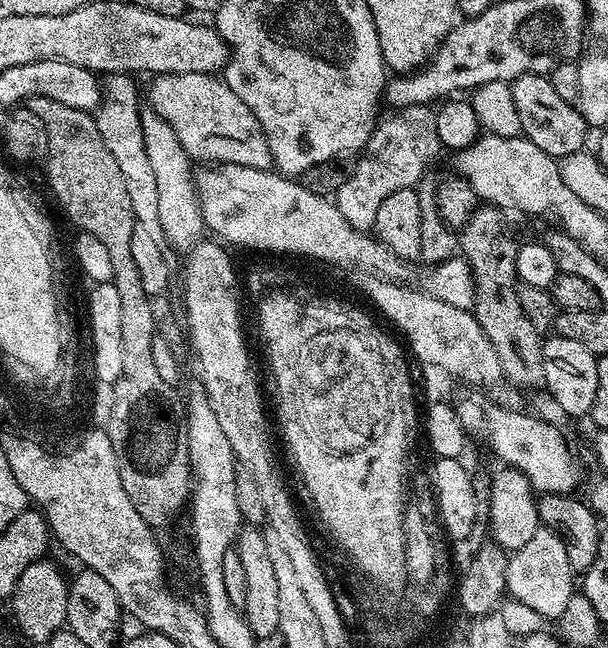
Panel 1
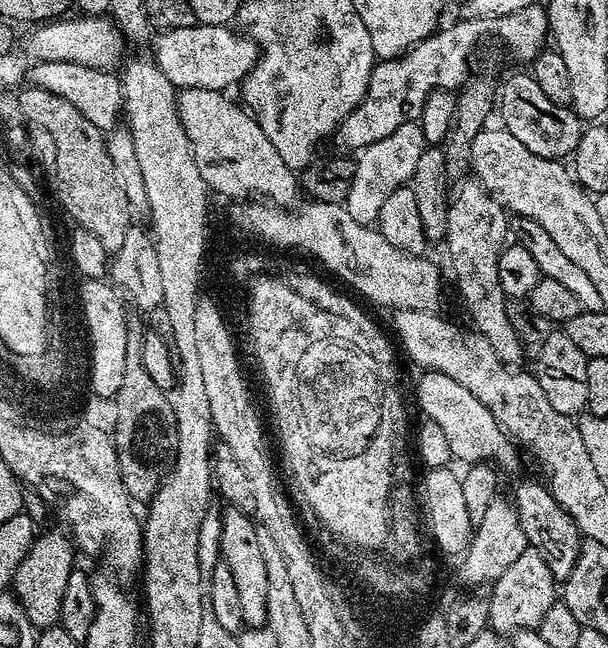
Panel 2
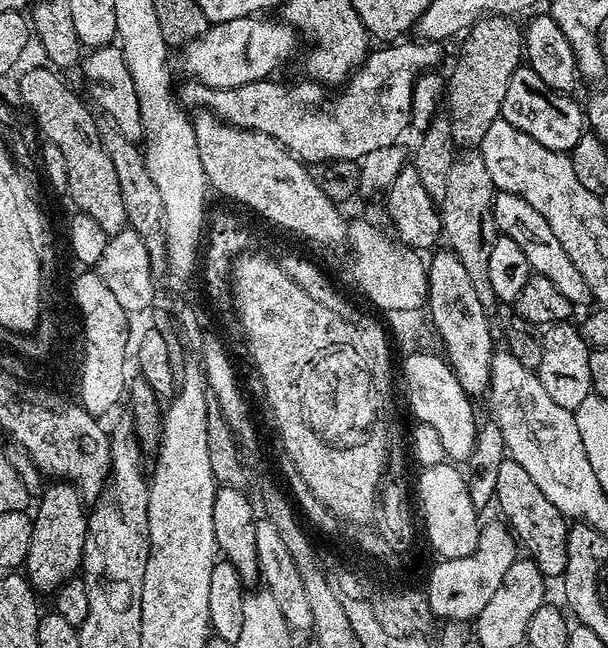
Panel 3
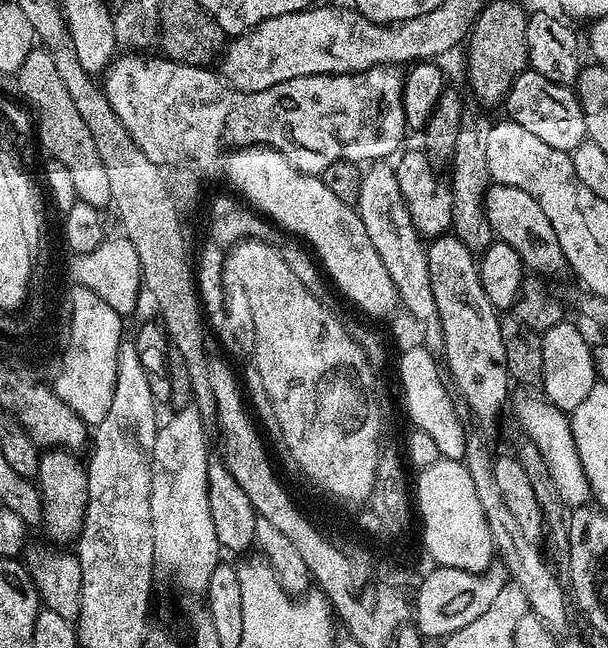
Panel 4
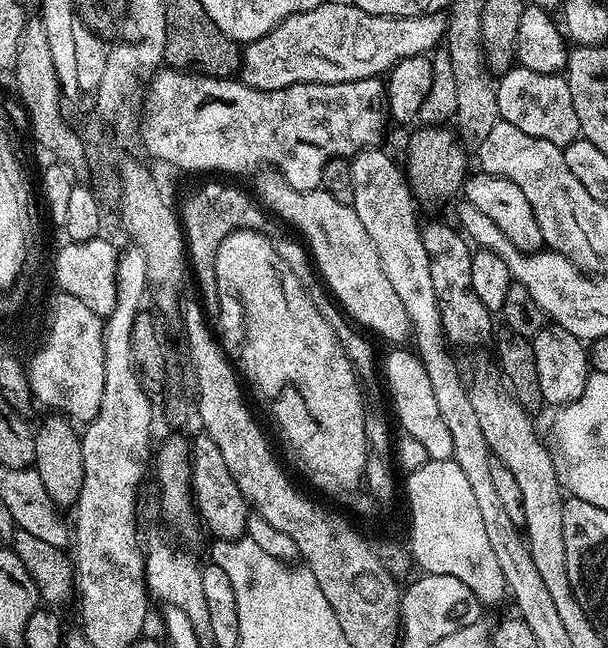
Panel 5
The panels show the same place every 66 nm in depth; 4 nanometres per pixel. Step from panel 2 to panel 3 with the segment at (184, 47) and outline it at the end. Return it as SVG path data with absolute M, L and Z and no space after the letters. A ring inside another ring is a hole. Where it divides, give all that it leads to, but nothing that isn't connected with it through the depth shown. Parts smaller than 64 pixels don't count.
M245 18L212 24L208 33L186 46L184 64L193 81L212 88L238 88L267 81L296 52L296 29L268 18Z

